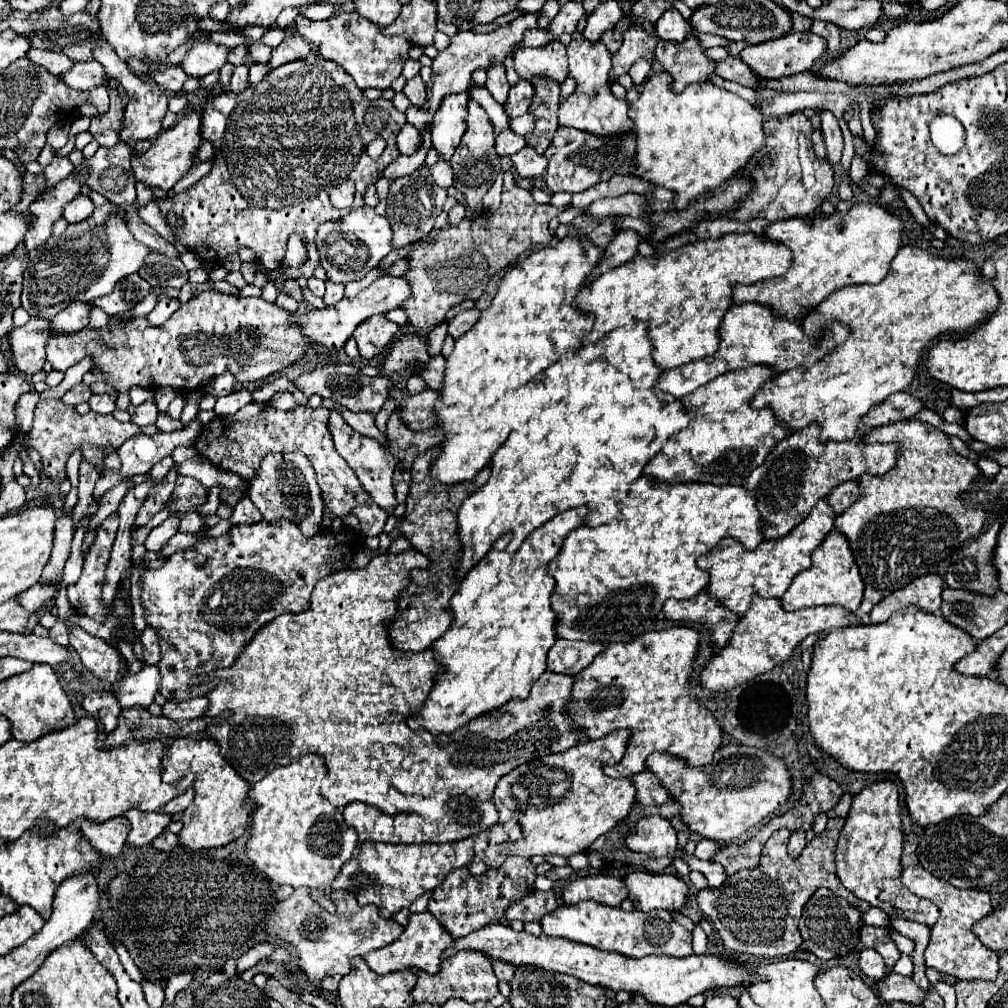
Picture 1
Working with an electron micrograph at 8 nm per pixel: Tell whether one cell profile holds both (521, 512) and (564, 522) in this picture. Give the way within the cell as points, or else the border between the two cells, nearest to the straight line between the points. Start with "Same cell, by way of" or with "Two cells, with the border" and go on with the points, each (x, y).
Two cells, with the border (525, 542), (525, 539), (533, 531), (542, 527), (547, 521), (553, 519), (555, 515), (564, 513), (569, 509), (587, 506)

